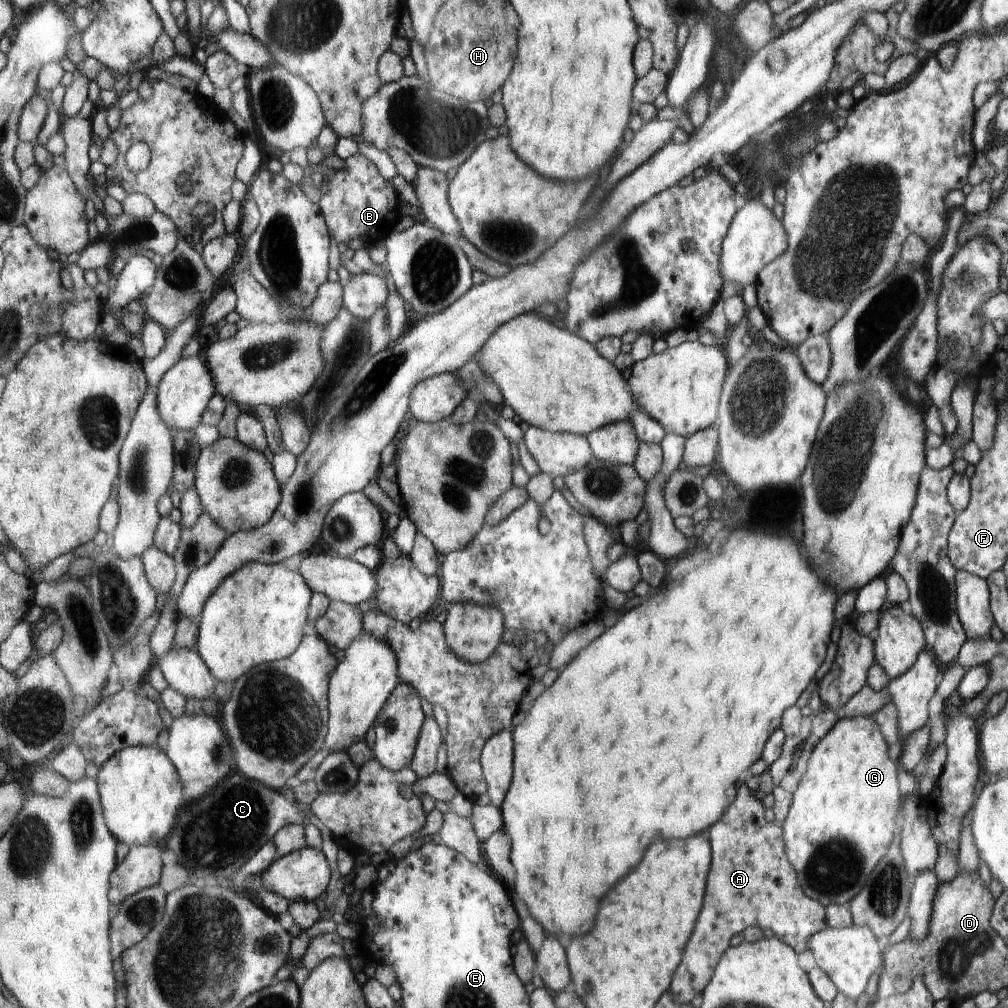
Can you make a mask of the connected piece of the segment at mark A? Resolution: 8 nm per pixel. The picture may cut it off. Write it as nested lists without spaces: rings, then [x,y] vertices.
[[[746,784],[740,788],[740,800],[732,804],[732,812],[706,835],[712,840],[711,856],[716,856],[716,864],[711,864],[712,876],[707,876],[708,904],[703,904],[704,916],[700,916],[696,936],[688,944],[688,960],[680,964],[676,984],[672,984],[672,996],[678,1004],[690,1004],[694,996],[706,990],[719,960],[730,947],[730,939],[748,926],[770,928],[797,953],[807,950],[811,935],[827,927],[826,906],[804,892],[796,868],[788,860],[782,826],[776,828],[764,818],[764,806]]]

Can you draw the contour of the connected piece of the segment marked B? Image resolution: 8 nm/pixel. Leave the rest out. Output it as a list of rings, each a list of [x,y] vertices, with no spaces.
[[[356,153],[345,162],[344,168],[332,169],[328,176],[320,178],[325,189],[320,189],[316,193],[318,198],[313,198],[323,212],[329,233],[344,246],[354,238],[359,238],[365,244],[372,242],[372,238],[387,238],[398,222],[398,196],[392,182],[382,178],[378,168],[362,153]]]

